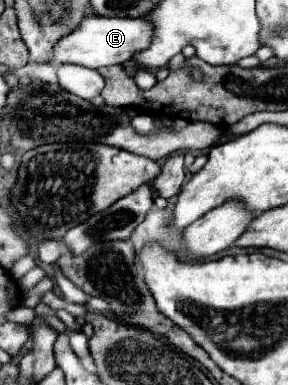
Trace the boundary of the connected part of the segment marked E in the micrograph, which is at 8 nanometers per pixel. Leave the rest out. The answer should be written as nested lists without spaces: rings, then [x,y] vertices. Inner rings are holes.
[[[87,16],[79,30],[67,34],[67,38],[59,40],[55,46],[55,58],[51,64],[71,62],[87,68],[103,68],[113,64],[123,64],[131,60],[133,54],[145,50],[153,38],[153,24],[147,18],[115,18],[115,16]]]

